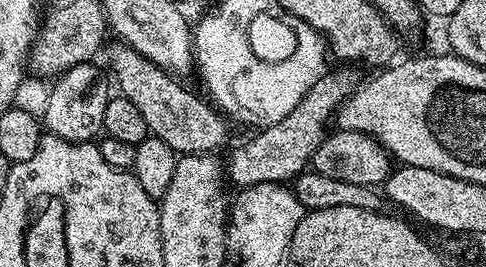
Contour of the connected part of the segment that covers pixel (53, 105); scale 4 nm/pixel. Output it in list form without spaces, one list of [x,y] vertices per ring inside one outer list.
[[[94,62],[77,64],[53,81],[44,115],[44,128],[49,135],[80,144],[93,141],[94,135],[103,131],[104,110],[112,95],[112,84],[107,73],[102,73],[96,65]]]

